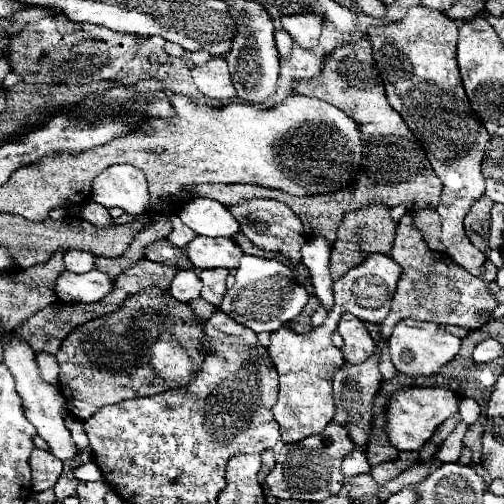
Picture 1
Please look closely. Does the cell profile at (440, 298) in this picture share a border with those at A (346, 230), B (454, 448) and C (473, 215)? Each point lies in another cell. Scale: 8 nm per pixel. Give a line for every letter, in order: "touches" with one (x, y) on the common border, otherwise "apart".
A: touches (394, 238)
B: apart
C: apart

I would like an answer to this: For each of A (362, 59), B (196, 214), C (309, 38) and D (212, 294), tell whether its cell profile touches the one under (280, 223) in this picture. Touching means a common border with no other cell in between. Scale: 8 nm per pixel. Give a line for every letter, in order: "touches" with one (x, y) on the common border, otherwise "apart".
A: touches (281, 202)
B: touches (233, 218)
C: apart
D: apart

